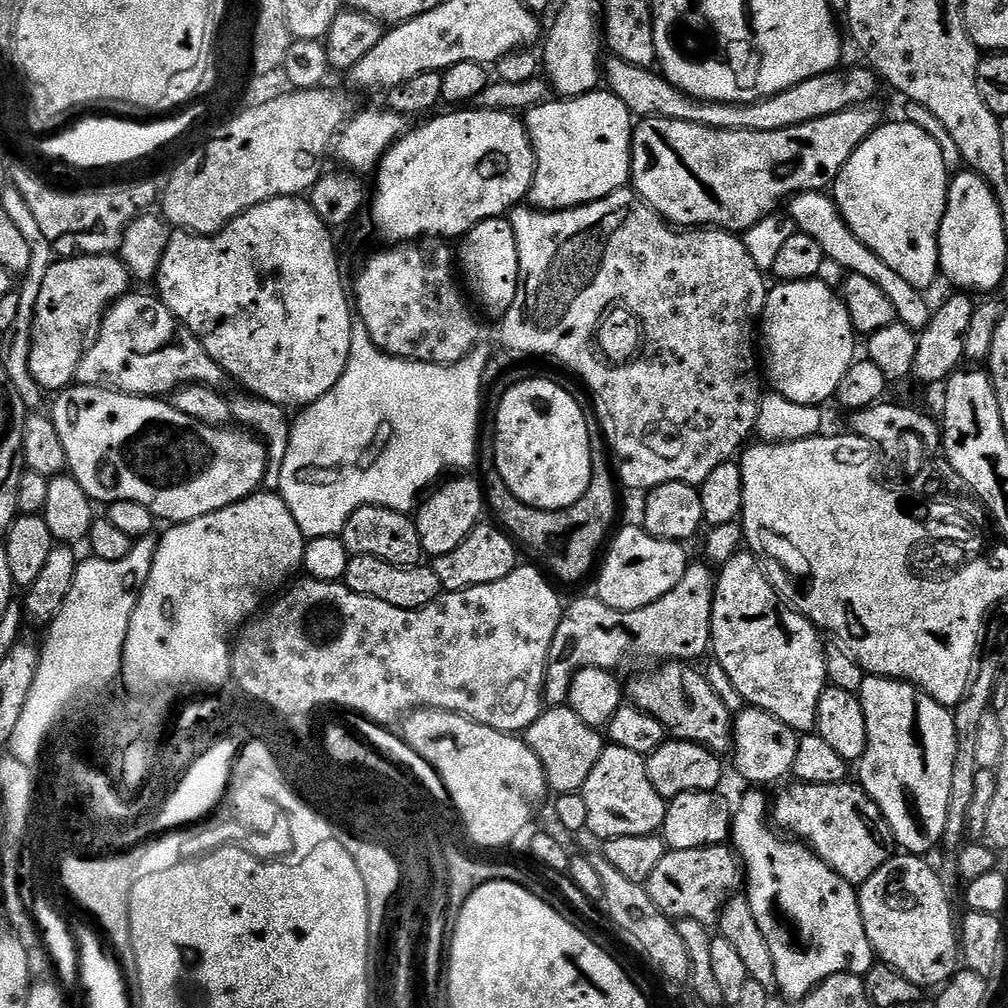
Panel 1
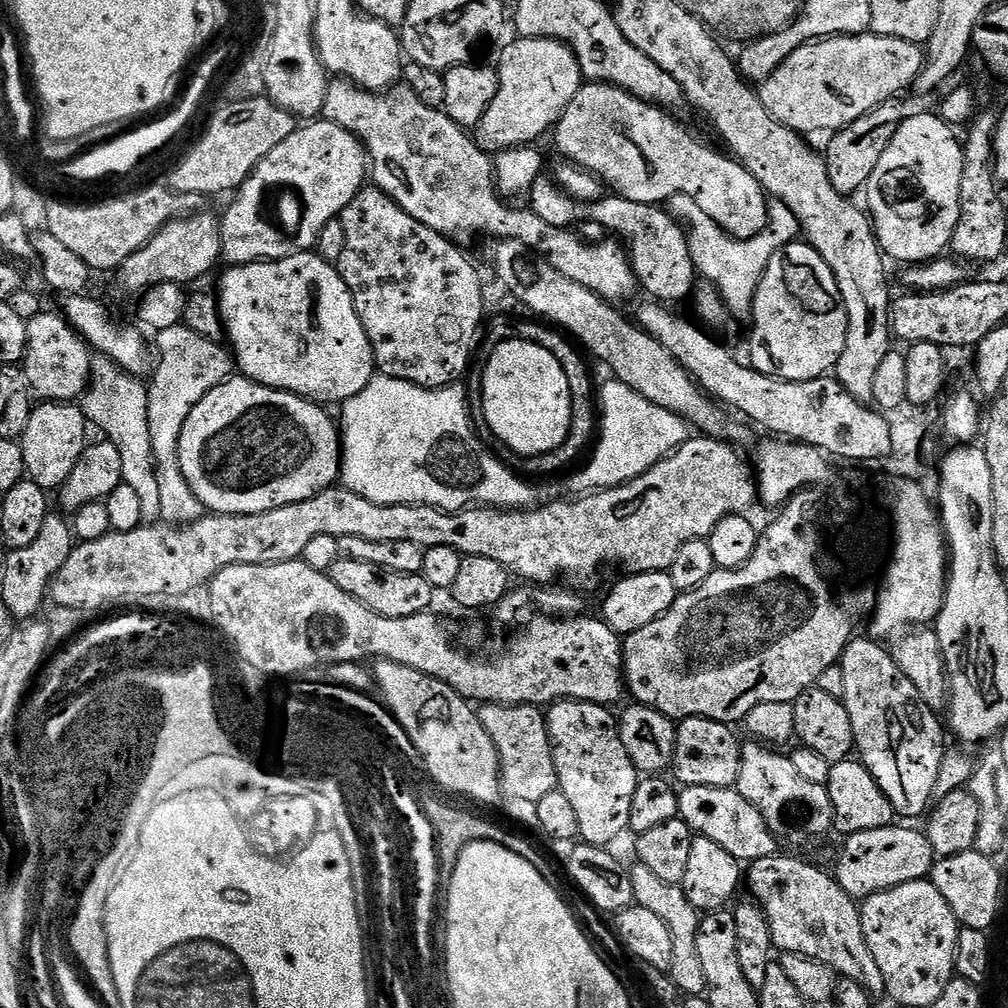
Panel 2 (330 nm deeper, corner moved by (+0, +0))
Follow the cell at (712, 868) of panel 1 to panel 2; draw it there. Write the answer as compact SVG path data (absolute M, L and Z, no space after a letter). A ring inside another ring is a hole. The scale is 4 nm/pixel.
M773 854L751 861L746 886L759 904L772 932L772 947L829 964L837 977L858 982L869 994L884 992L884 979L864 941L857 901L844 893L831 875L799 860L799 855Z

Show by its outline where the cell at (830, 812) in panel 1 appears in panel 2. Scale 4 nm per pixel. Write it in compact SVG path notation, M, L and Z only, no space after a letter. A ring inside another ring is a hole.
M684 786L678 792L679 819L690 826L690 830L702 838L710 838L726 850L738 862L761 860L777 851L778 841L769 832L764 819L750 802L736 792L735 787L715 788L714 786Z

